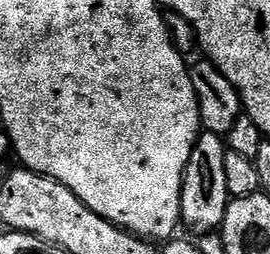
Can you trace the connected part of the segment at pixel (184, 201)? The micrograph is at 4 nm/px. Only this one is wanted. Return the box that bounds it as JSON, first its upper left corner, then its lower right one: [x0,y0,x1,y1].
[180,132,230,236]

